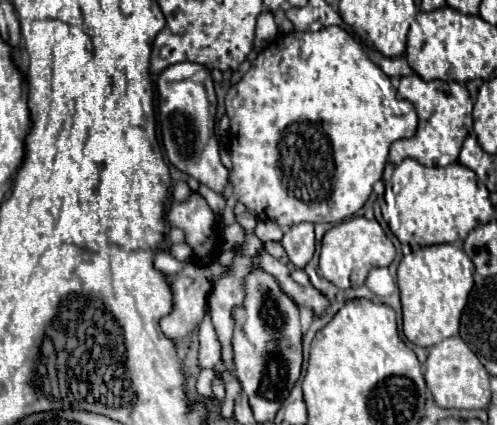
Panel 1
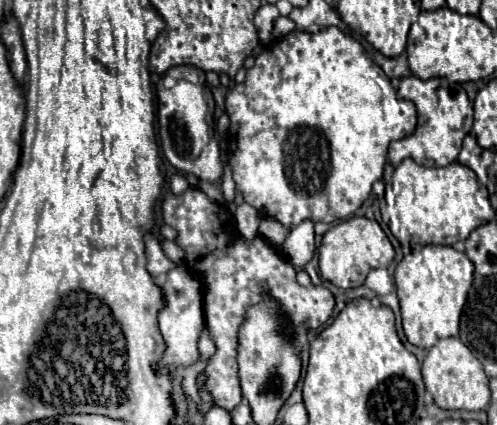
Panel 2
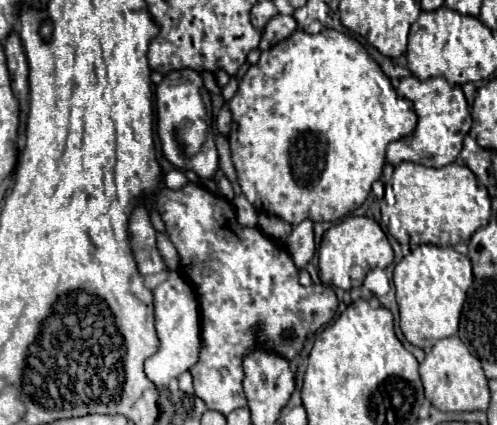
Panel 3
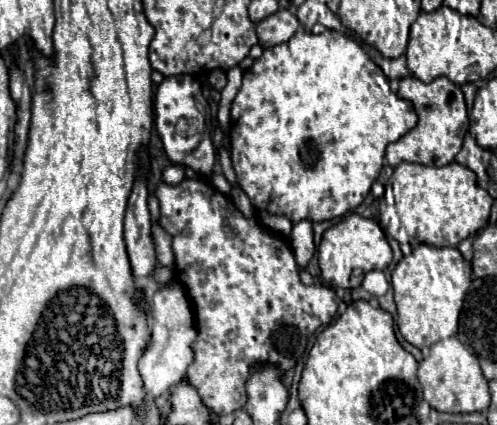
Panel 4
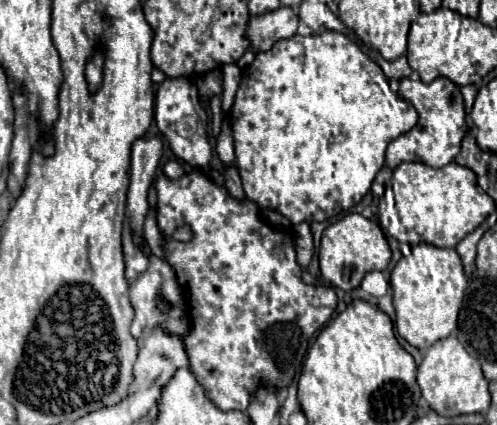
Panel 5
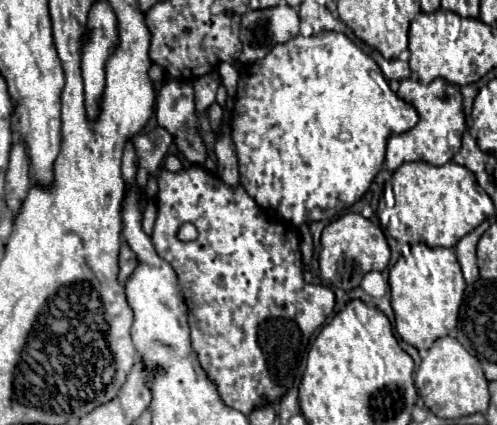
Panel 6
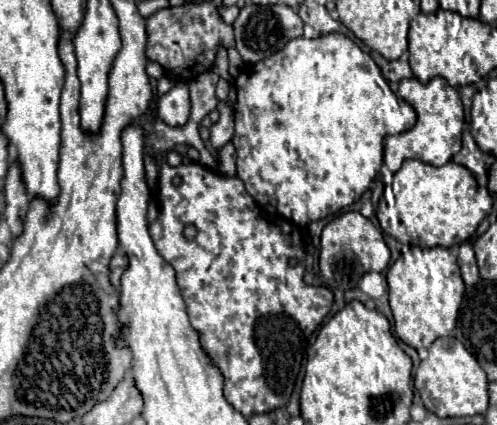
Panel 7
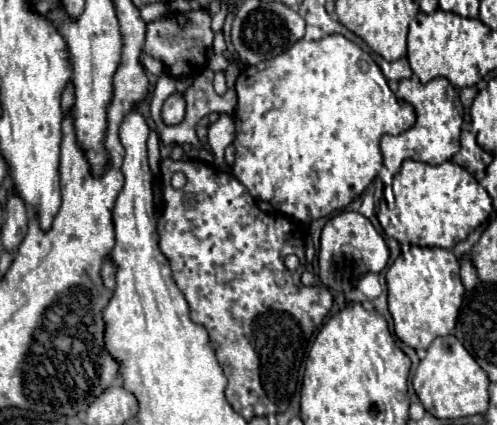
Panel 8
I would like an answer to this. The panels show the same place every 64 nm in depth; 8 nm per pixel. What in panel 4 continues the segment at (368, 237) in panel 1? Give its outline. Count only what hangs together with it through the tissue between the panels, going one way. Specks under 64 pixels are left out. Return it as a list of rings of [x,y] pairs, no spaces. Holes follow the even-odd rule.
[[[350,214],[330,226],[318,245],[318,263],[324,284],[332,288],[358,288],[370,270],[384,270],[392,262],[392,250],[382,228],[360,214]]]

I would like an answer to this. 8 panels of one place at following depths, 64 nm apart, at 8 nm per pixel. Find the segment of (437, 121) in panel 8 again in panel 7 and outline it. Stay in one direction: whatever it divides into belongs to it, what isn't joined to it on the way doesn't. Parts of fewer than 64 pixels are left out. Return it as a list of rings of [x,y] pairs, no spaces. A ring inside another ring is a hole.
[[[408,78],[400,82],[396,96],[406,100],[416,110],[418,122],[414,124],[414,128],[402,134],[384,138],[384,164],[388,166],[388,170],[396,172],[408,158],[422,160],[432,166],[444,166],[446,162],[450,162],[452,156],[462,148],[460,132],[464,124],[464,110],[458,90],[452,88],[444,78],[434,78],[428,84],[422,84],[416,78]]]

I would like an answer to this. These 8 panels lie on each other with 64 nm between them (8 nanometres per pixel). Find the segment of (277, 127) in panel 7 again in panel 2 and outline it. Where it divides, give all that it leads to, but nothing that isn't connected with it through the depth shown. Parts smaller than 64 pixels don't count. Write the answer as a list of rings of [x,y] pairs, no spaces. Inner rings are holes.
[[[336,26],[322,28],[316,34],[294,30],[288,36],[272,42],[262,54],[256,56],[254,66],[246,72],[246,80],[242,84],[236,84],[234,90],[228,92],[226,112],[230,116],[230,166],[232,166],[232,172],[234,172],[236,188],[242,192],[244,200],[250,206],[254,206],[262,216],[276,218],[278,222],[282,222],[288,228],[298,226],[302,220],[338,222],[338,220],[344,220],[344,218],[352,216],[362,206],[362,202],[370,196],[372,184],[382,178],[382,170],[384,170],[384,164],[386,164],[386,152],[388,152],[390,142],[410,136],[416,128],[416,108],[414,108],[414,104],[410,100],[400,100],[396,90],[392,88],[388,76],[382,72],[382,68],[374,60],[368,58],[362,44],[358,40],[354,40],[352,36],[344,34]]]

